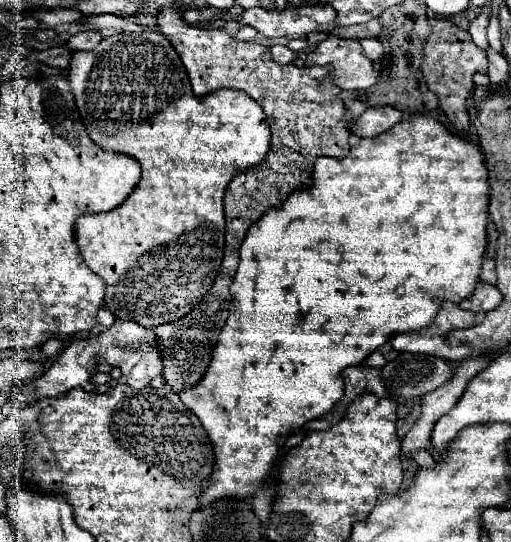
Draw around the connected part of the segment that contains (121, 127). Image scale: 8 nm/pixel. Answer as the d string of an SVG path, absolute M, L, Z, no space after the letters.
M155 29L115 33L93 51L73 51L69 81L89 137L99 147L131 155L141 163L139 185L121 205L109 213L81 215L75 221L79 251L89 269L105 281L105 309L117 319L131 319L149 329L179 321L209 293L221 271L223 193L233 175L265 159L271 141L267 115L241 89L215 89L213 95L195 97L179 55Z

